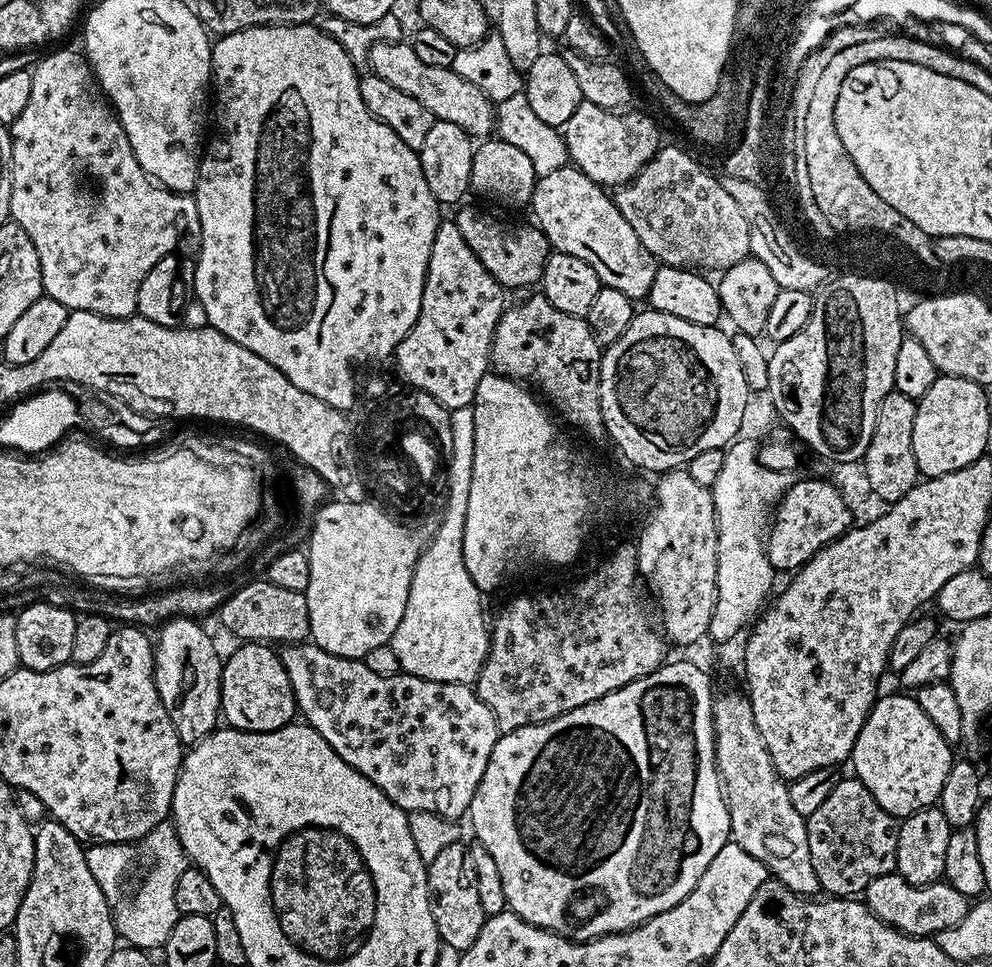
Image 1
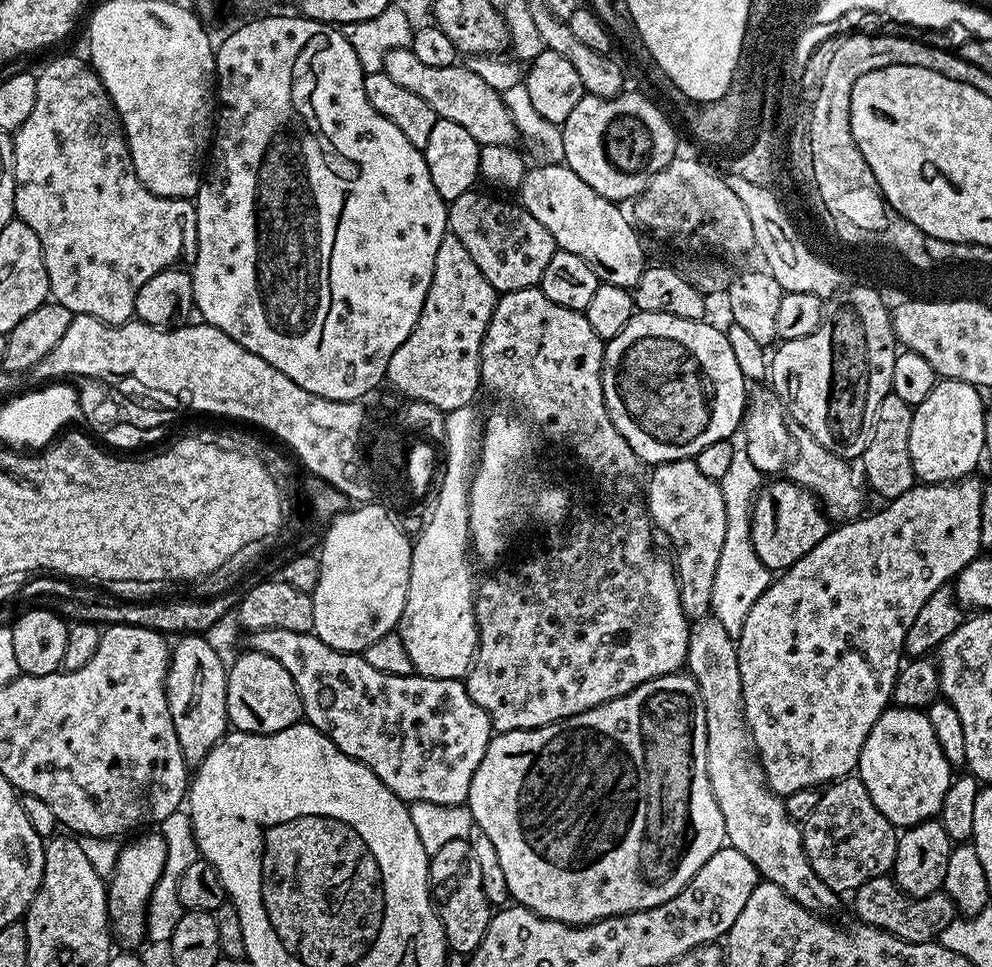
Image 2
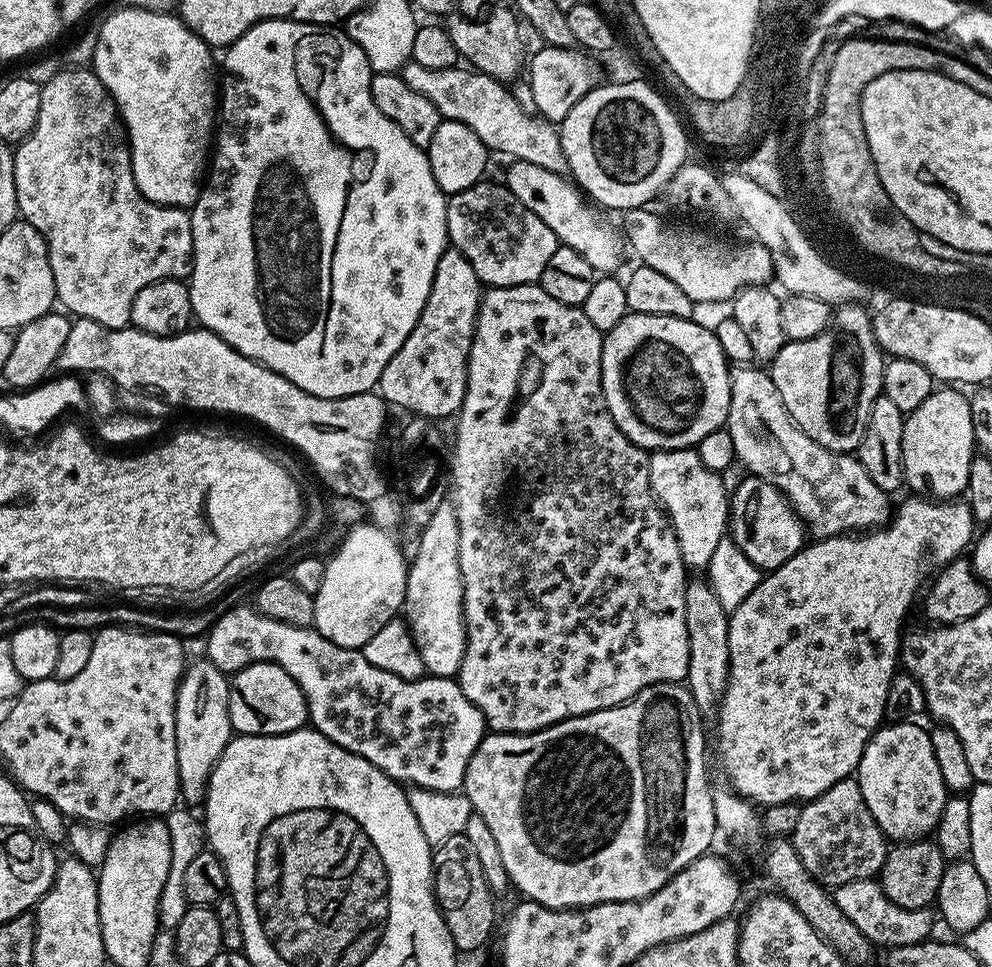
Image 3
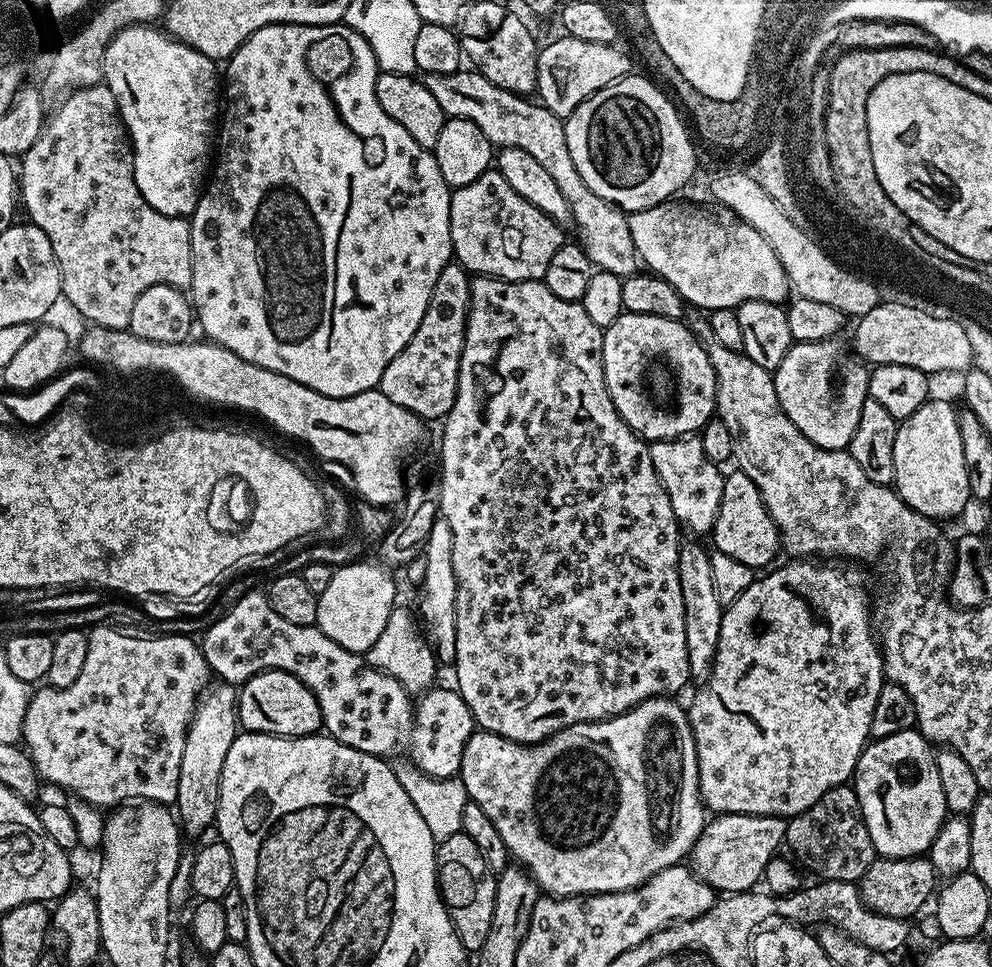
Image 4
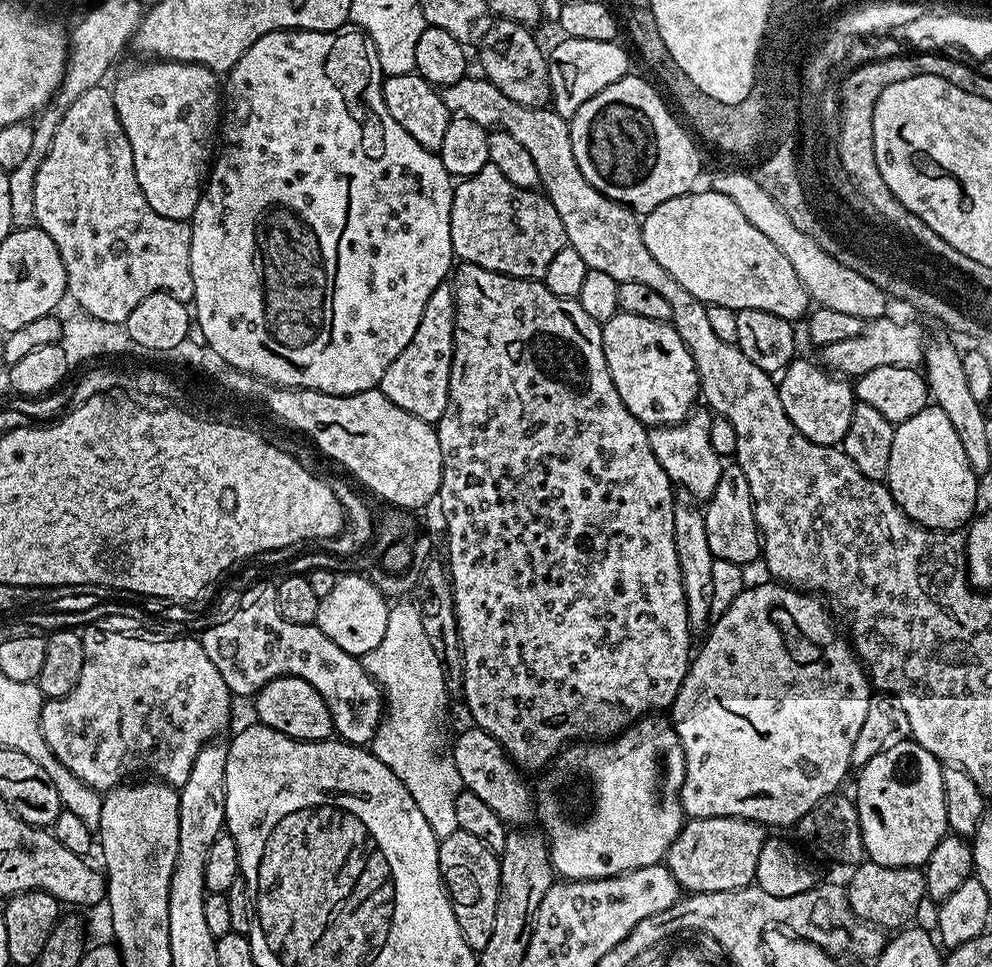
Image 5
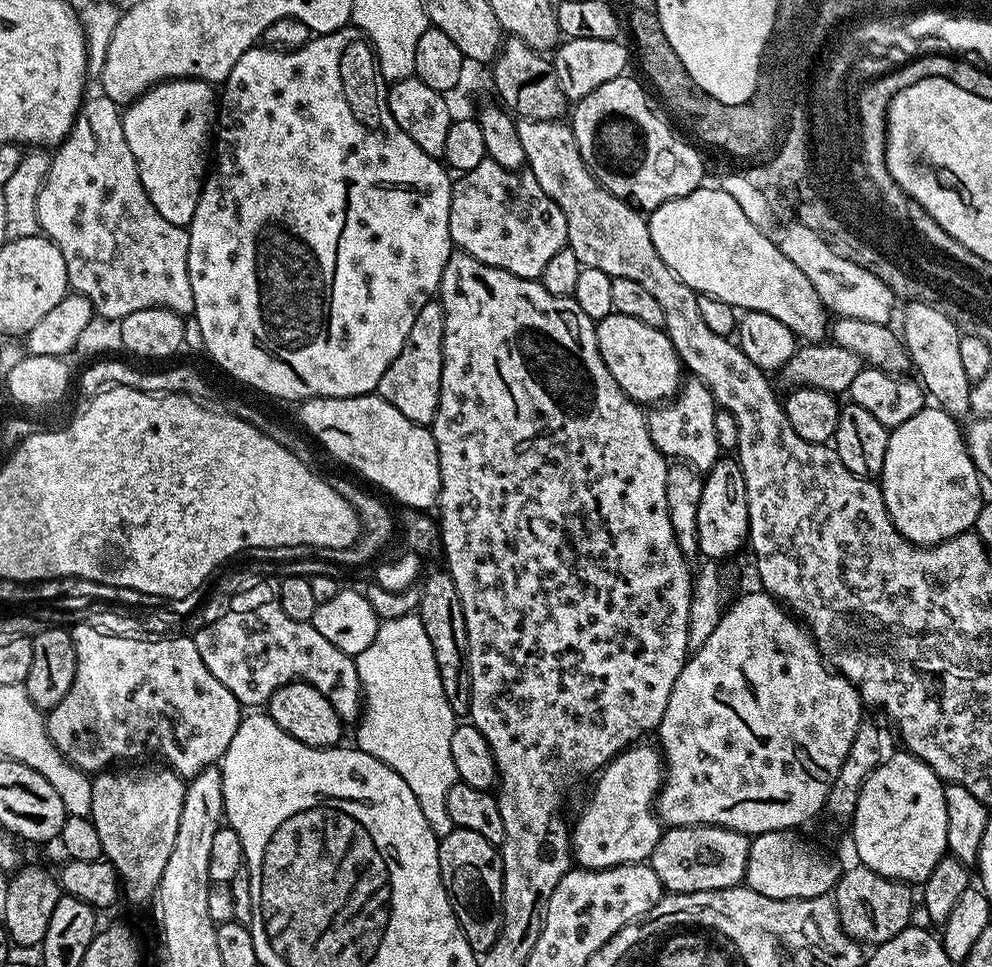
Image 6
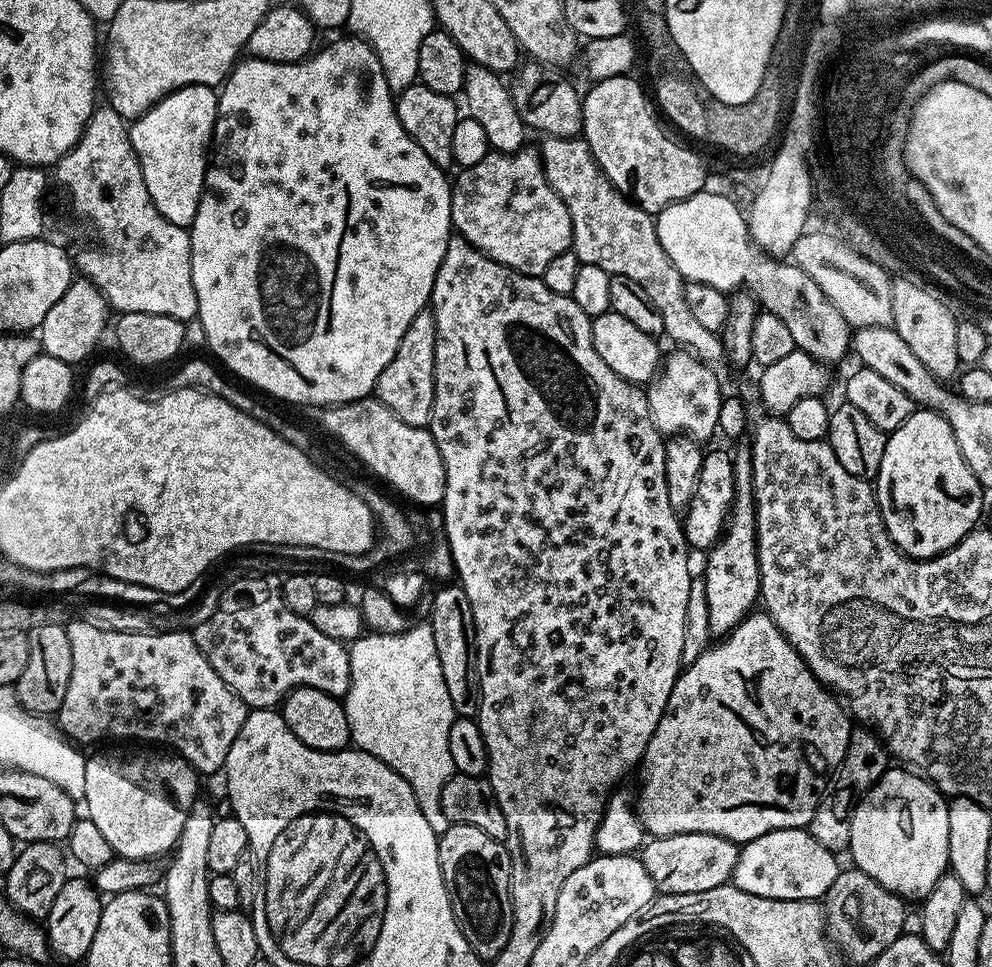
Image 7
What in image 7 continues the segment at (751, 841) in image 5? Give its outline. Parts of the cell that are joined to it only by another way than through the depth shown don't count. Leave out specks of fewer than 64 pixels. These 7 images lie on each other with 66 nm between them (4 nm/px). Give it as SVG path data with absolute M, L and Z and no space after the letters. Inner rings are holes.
M678 834L649 839L641 847L639 857L657 893L669 896L712 890L727 883L737 865L739 849L739 845L720 835Z

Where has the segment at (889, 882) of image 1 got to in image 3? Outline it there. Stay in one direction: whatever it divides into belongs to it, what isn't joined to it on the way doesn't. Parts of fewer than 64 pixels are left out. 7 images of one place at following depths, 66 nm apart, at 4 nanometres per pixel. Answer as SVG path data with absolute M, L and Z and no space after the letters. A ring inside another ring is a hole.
M879 879L858 880L846 882L837 887L834 897L838 904L838 910L866 934L866 938L873 946L884 947L884 950L901 948L902 946L914 946L922 944L932 934L934 912L931 907L919 908L918 910L906 910L904 906L898 906L898 902L890 902L886 898L886 890L882 890Z

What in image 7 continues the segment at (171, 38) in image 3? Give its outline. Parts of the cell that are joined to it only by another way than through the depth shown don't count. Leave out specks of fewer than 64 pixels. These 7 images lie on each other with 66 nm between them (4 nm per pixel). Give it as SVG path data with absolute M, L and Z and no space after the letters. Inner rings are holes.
M206 84L179 88L162 97L149 112L131 121L128 129L146 190L150 190L154 206L158 206L158 214L174 222L174 226L191 229L200 195L204 193L204 174L210 163L217 99L217 89Z

